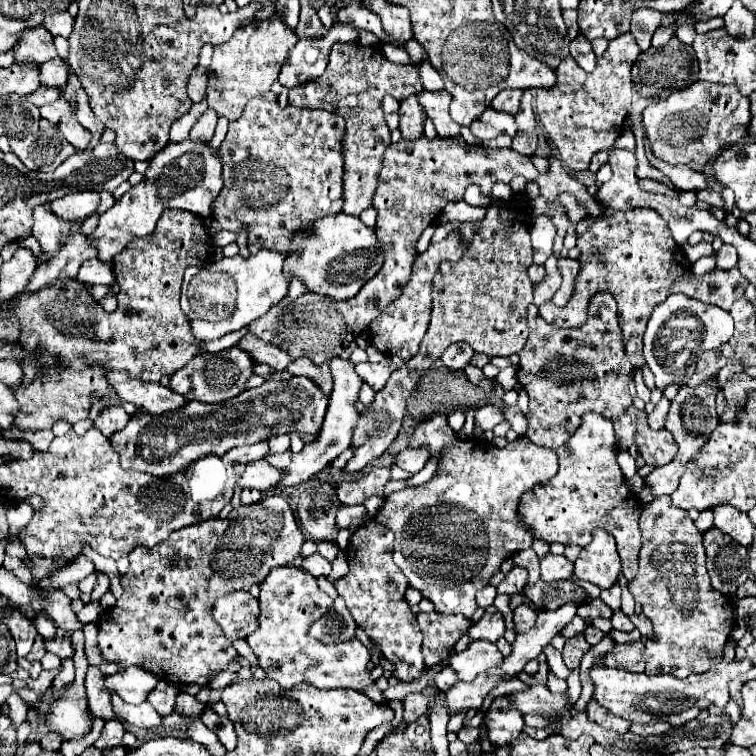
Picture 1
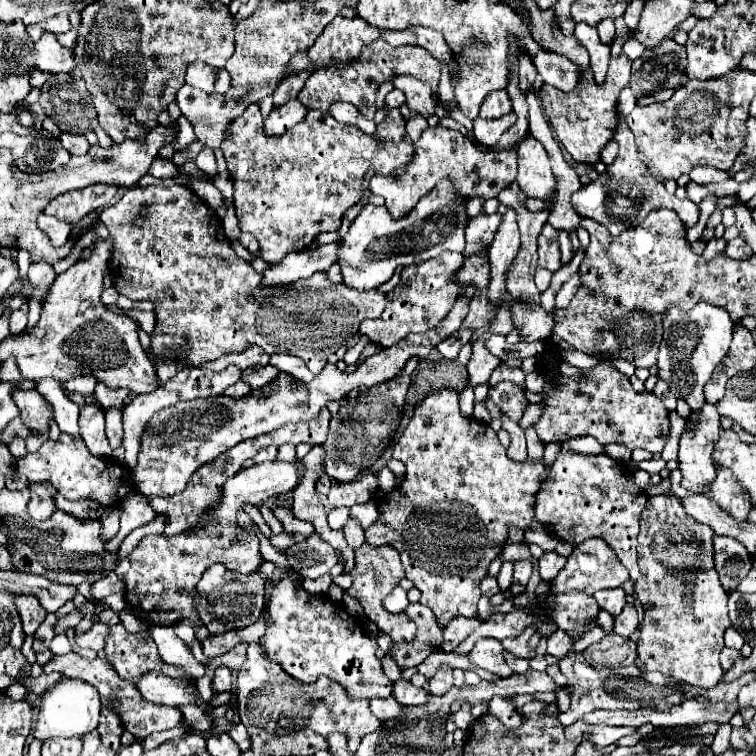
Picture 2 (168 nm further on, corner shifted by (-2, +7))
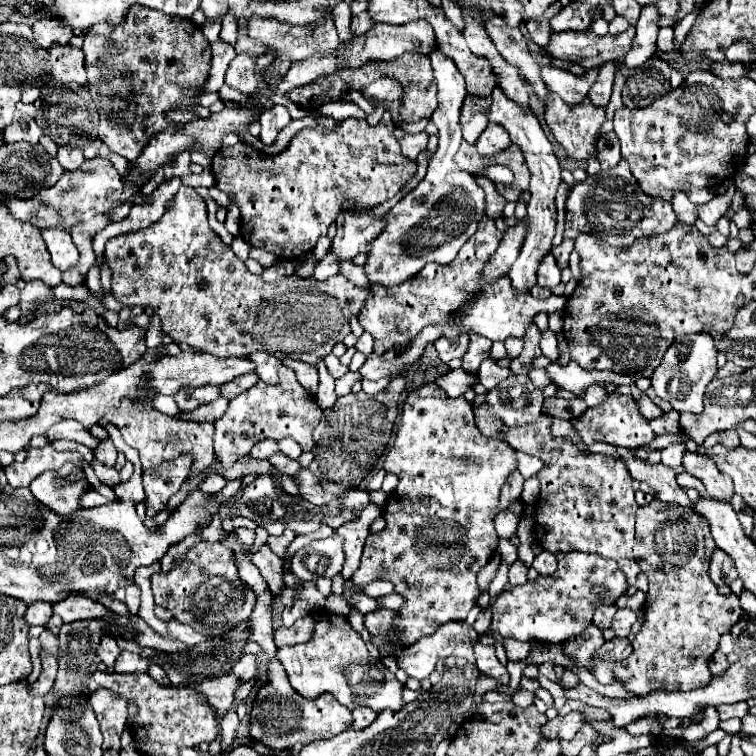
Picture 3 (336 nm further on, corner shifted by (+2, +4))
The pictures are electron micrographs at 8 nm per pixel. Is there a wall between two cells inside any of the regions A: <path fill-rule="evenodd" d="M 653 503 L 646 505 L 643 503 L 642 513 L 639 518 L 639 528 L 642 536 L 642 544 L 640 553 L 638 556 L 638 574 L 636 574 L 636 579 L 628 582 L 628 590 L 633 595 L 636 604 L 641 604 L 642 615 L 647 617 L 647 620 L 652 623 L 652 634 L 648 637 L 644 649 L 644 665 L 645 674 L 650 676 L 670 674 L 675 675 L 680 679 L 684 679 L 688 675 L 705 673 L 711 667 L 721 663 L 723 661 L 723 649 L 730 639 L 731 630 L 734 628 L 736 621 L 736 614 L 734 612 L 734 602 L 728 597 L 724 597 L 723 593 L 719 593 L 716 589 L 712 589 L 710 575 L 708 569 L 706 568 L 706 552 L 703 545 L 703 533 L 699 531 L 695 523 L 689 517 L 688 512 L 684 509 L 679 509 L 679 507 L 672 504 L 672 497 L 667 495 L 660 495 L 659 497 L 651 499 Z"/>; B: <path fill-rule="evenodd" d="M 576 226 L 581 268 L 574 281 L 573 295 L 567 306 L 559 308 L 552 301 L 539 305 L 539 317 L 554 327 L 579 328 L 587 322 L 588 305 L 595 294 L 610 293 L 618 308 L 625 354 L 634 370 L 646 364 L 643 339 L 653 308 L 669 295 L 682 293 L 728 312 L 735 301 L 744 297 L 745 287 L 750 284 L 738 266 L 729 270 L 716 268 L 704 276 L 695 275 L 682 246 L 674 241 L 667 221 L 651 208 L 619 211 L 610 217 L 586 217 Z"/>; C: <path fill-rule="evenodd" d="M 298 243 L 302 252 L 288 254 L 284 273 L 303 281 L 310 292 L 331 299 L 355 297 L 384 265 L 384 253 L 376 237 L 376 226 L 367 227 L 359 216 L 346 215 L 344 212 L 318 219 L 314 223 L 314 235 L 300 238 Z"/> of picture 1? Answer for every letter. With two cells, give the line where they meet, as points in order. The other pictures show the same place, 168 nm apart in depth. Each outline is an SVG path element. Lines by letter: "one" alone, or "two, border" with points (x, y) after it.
A: one
B: one
C: one

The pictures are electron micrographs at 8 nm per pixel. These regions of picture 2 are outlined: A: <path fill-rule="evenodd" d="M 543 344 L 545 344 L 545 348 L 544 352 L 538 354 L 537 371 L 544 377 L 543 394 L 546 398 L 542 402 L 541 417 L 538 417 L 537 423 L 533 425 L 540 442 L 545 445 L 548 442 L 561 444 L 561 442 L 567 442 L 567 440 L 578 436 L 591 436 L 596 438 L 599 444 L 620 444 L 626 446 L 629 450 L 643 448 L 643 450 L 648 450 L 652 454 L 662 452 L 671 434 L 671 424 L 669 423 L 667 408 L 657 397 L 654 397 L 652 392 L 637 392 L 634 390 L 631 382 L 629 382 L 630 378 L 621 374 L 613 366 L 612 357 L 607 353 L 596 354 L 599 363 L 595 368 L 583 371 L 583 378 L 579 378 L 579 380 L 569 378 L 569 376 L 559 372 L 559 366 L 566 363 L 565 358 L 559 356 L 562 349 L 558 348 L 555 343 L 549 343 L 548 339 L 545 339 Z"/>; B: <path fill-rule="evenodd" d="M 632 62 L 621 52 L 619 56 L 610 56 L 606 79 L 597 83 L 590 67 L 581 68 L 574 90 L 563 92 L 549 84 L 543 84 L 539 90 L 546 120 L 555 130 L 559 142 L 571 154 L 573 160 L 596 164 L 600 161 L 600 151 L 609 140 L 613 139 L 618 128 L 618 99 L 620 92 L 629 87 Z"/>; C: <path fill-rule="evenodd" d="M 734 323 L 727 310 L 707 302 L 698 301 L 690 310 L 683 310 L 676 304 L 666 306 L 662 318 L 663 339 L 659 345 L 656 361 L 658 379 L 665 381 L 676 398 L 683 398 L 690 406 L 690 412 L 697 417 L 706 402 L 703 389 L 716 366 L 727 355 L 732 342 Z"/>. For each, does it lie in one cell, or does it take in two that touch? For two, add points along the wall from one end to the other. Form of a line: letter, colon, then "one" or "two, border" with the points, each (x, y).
A: one
B: one
C: one

